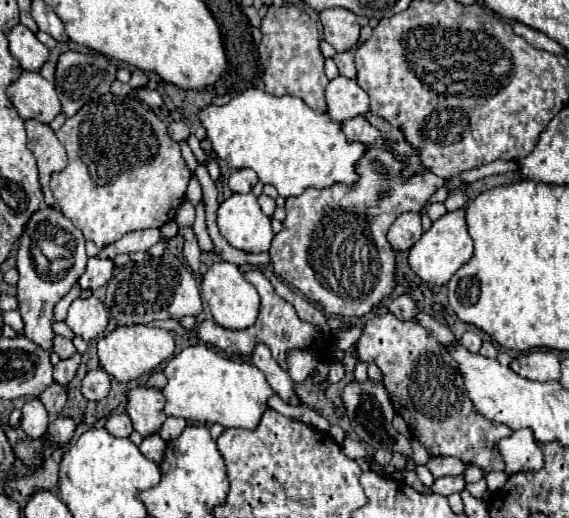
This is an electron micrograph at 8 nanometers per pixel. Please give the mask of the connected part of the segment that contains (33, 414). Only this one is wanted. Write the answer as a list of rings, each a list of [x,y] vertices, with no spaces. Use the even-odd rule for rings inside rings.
[[[31,398],[25,402],[25,406],[21,408],[23,412],[23,422],[21,422],[21,428],[27,432],[27,436],[31,438],[39,438],[45,430],[47,430],[47,410],[45,406],[41,404],[39,398]]]

